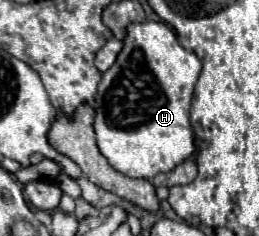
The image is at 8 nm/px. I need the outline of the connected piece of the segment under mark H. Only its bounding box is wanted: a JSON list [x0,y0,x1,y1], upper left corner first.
[96,21,202,179]

